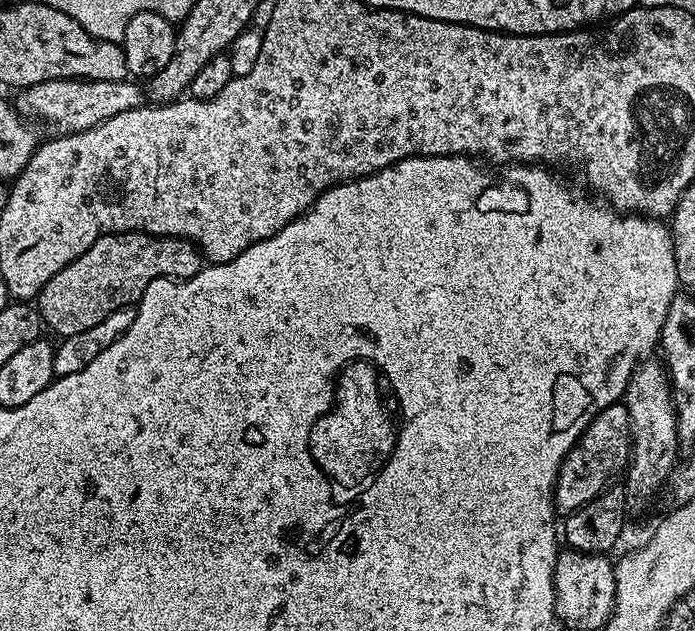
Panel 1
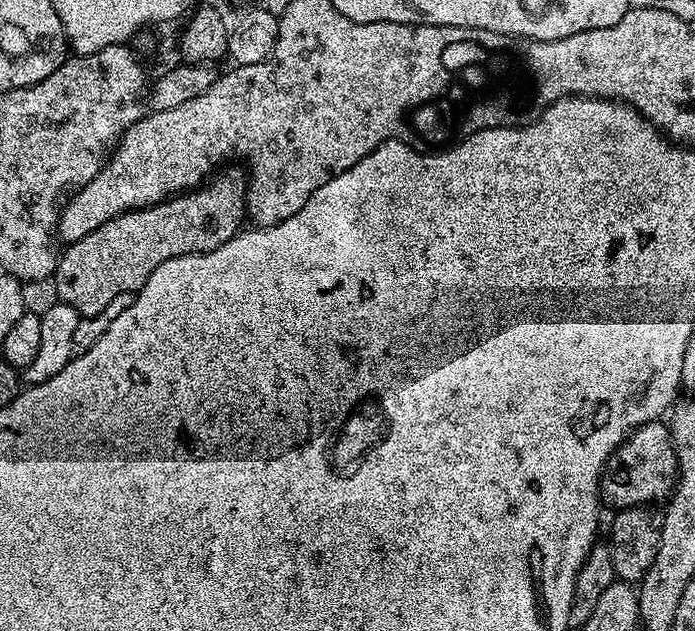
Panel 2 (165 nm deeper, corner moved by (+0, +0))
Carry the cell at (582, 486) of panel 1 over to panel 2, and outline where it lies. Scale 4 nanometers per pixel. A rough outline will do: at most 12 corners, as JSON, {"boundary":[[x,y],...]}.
{"boundary":[[671,427],[635,428],[612,451],[600,499],[664,502],[677,475]]}

